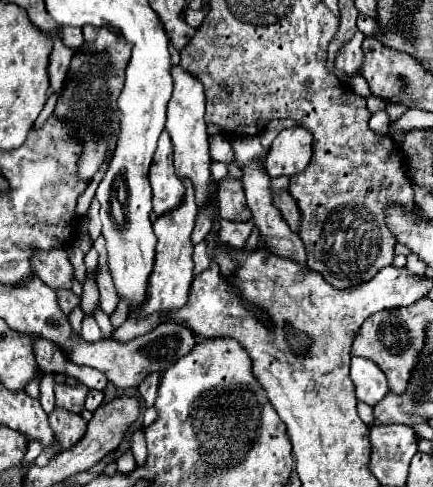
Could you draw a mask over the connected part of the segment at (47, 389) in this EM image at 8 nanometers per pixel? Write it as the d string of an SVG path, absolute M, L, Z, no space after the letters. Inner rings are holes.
M47 373L47 375L43 377L43 381L41 381L41 399L39 399L39 403L41 403L41 407L43 407L43 411L45 411L47 415L55 409L55 401L53 401L55 375L56 374Z

